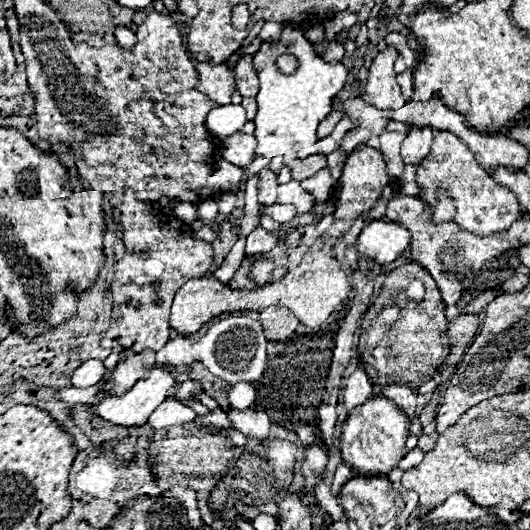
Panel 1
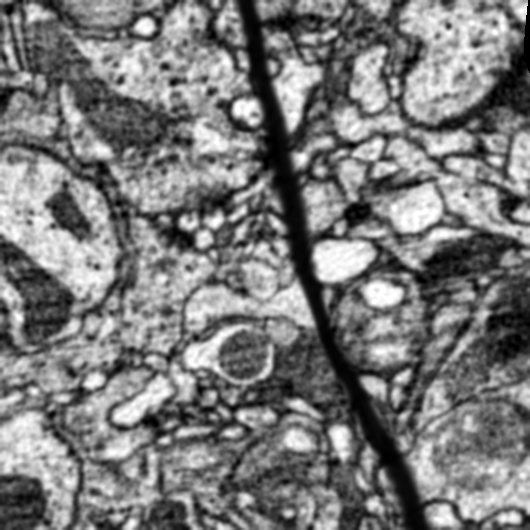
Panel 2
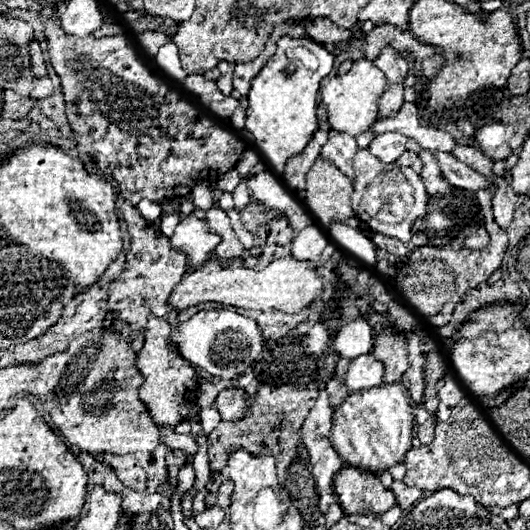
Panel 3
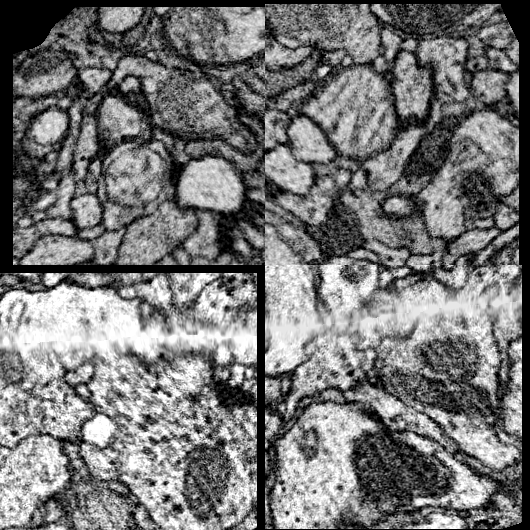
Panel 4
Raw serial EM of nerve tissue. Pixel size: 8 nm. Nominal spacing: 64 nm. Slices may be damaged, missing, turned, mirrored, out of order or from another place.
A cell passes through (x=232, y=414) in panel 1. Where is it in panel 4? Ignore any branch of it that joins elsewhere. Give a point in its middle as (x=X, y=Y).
(x=392, y=259)

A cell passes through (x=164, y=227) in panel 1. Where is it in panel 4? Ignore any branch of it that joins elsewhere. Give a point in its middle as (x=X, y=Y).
(x=338, y=361)

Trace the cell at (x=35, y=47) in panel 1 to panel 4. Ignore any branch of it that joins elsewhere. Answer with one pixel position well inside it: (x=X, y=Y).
(x=197, y=463)

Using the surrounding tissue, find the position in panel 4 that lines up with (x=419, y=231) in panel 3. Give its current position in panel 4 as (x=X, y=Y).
(x=149, y=134)

